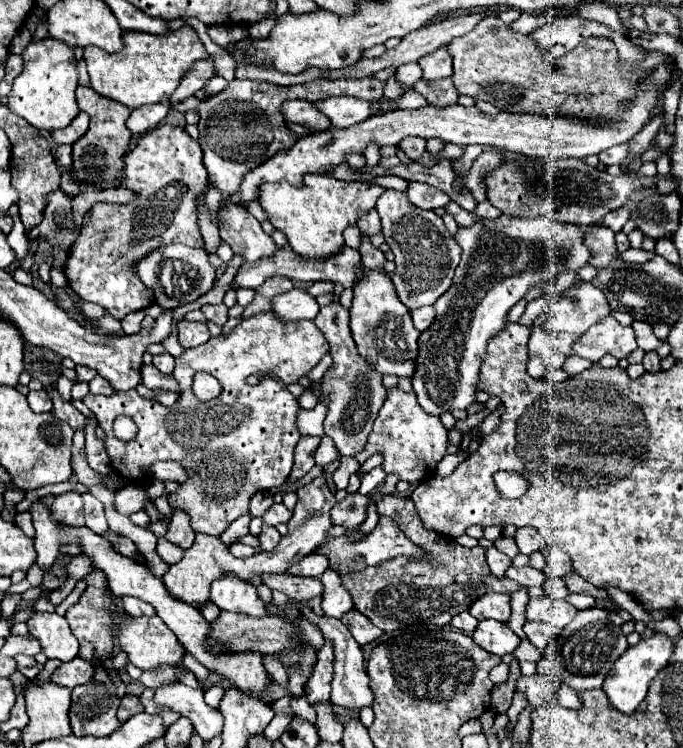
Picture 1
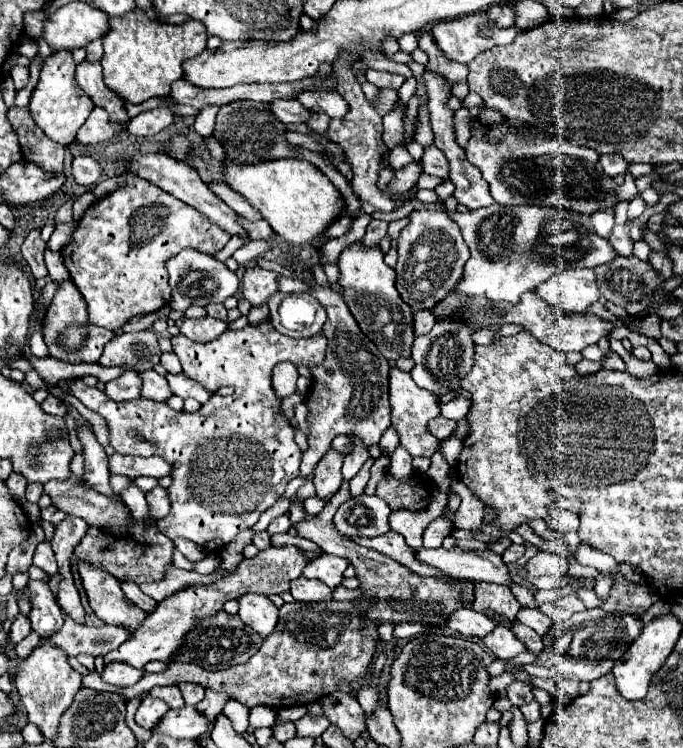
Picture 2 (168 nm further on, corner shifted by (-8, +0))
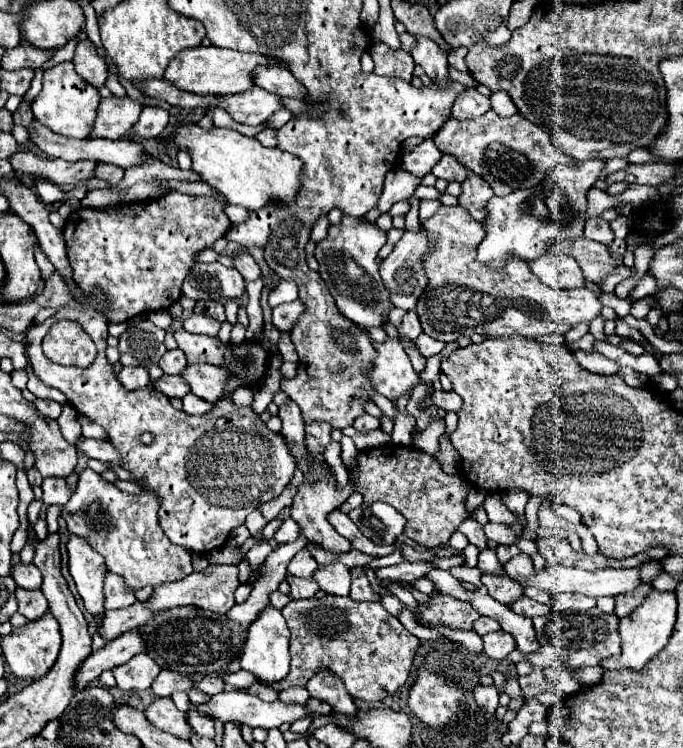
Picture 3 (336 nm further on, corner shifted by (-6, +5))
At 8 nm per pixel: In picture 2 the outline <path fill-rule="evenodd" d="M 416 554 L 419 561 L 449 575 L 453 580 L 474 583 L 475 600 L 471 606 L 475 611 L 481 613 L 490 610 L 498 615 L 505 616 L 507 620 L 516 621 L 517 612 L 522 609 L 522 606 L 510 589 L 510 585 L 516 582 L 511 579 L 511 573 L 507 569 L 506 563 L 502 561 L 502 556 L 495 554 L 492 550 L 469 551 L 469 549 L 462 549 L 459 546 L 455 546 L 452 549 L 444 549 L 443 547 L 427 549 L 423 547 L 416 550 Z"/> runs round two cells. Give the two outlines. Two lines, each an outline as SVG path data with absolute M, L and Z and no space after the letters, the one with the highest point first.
M455 546L452 549L439 547L436 549L416 550L417 559L434 569L452 577L453 580L488 582L499 585L513 585L511 573L502 556L491 551L473 551Z
M488 582L474 583L475 600L472 608L481 613L487 610L505 616L507 620L516 621L516 615L522 606L512 593L510 586Z

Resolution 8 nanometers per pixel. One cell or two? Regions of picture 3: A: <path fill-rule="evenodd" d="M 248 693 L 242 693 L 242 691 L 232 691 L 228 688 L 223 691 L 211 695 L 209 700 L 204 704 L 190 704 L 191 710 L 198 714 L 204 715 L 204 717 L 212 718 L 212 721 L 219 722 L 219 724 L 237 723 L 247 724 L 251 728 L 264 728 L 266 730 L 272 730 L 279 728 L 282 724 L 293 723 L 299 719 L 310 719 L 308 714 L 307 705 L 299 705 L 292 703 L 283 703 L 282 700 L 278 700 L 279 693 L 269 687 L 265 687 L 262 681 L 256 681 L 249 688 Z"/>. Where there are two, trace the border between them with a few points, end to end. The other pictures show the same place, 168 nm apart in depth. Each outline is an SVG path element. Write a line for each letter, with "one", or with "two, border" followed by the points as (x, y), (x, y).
A: two, border (248, 693), (256, 695), (265, 701), (277, 700)

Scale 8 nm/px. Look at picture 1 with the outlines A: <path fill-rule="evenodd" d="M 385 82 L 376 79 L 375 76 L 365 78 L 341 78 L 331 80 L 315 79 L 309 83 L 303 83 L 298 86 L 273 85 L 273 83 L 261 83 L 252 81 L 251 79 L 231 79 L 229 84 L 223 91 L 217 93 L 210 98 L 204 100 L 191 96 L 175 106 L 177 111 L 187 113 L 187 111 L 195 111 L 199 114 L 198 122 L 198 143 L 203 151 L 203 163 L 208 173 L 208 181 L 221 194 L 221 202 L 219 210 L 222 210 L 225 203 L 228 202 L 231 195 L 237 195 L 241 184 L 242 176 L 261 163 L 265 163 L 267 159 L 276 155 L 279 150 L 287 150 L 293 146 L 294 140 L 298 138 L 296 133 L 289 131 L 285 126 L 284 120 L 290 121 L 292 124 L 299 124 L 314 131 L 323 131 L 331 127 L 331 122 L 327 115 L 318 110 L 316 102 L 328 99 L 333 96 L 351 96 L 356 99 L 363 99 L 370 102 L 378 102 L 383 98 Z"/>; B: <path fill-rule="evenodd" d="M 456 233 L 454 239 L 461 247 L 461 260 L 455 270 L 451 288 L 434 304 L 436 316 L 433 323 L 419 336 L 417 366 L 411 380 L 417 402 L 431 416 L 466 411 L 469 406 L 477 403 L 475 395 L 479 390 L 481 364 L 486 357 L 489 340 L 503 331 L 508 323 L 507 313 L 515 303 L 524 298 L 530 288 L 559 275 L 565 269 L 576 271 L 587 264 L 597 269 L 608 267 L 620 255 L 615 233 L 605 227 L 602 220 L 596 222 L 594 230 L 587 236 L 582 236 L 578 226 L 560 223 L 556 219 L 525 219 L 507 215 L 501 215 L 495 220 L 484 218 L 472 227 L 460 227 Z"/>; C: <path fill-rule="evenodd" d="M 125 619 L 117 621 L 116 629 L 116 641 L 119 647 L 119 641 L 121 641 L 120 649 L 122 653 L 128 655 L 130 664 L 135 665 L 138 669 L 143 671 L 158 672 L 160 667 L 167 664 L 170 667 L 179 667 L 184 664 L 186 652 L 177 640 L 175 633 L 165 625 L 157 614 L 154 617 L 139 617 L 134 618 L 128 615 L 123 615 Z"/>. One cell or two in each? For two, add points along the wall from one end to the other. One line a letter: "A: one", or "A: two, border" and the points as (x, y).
A: two, border (315, 102), (303, 97), (287, 100), (280, 107), (284, 119)
B: two, border (584, 236), (583, 243), (591, 252), (588, 263)
C: one

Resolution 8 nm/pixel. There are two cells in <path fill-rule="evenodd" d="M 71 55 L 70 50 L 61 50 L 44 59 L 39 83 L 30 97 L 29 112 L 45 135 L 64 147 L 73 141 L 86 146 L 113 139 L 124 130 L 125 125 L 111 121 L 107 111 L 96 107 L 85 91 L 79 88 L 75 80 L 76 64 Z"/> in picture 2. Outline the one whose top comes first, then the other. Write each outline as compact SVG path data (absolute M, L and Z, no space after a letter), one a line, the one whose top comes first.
M61 50L44 59L39 83L30 97L28 106L34 122L45 135L64 147L76 141L77 132L95 107L95 103L79 88L75 80L76 64L71 55L70 50Z
M94 107L85 120L85 124L79 129L76 135L76 142L81 145L95 145L113 139L125 128L124 124L118 121L111 121L107 111L101 107Z

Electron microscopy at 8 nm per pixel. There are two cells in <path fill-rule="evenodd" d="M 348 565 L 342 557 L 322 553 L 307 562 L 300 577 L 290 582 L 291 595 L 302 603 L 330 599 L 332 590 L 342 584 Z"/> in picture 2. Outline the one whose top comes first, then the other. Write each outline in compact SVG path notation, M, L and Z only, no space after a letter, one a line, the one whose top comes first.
M322 553L319 557L307 562L303 569L303 577L325 583L326 587L334 590L342 584L348 562L342 557Z
M303 574L290 582L290 593L302 603L319 602L331 598L332 590L325 583L303 577Z

